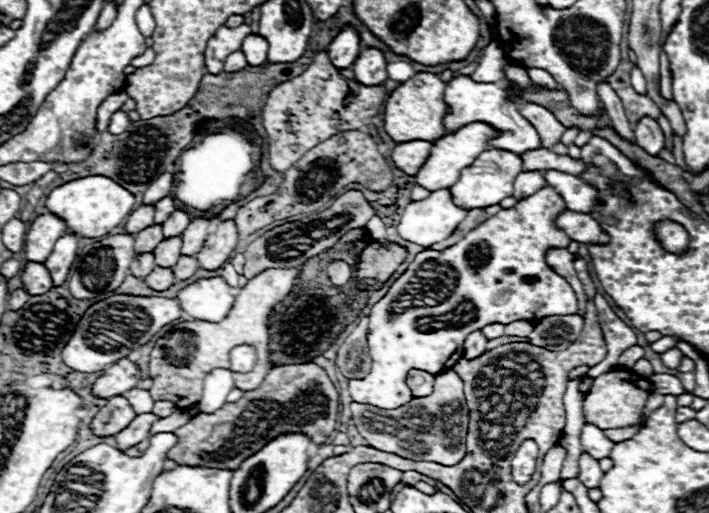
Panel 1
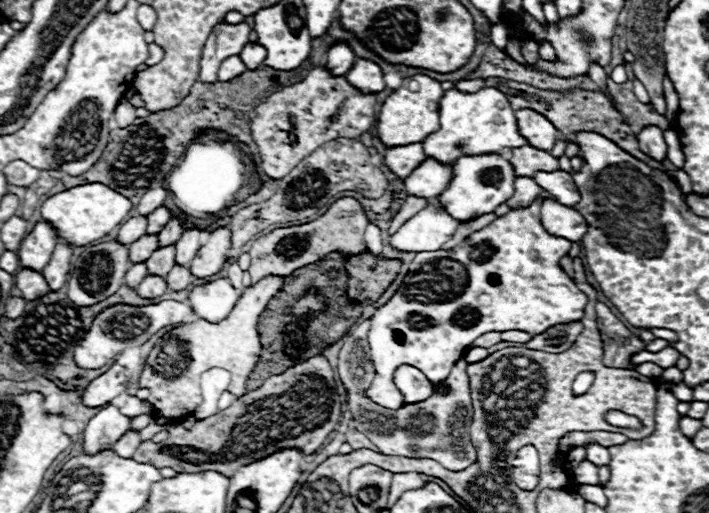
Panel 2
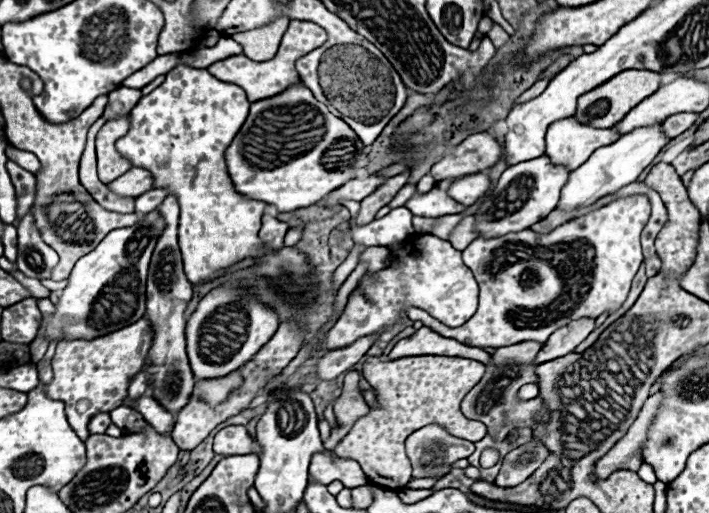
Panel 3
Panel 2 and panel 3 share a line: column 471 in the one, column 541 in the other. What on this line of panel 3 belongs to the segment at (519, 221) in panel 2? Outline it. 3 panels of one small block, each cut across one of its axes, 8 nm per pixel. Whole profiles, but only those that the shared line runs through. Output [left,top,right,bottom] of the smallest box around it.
[408,196,650,348]

